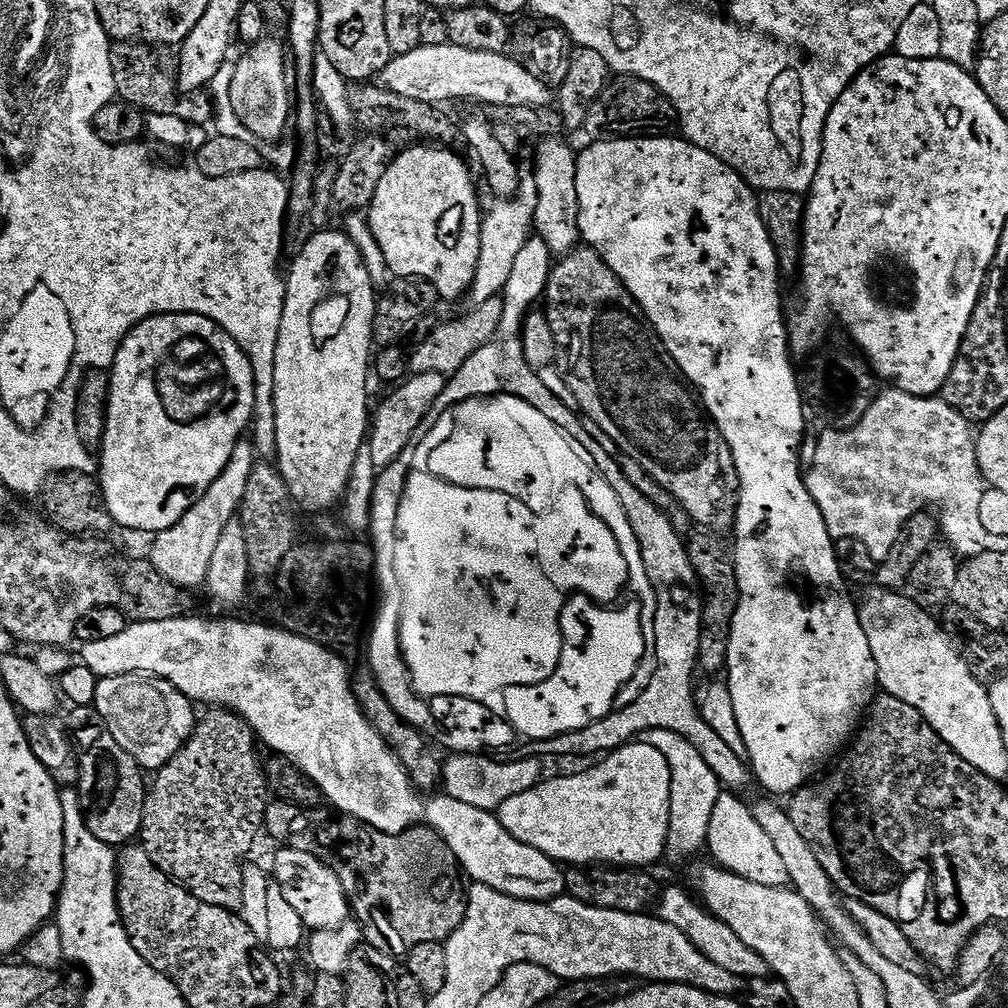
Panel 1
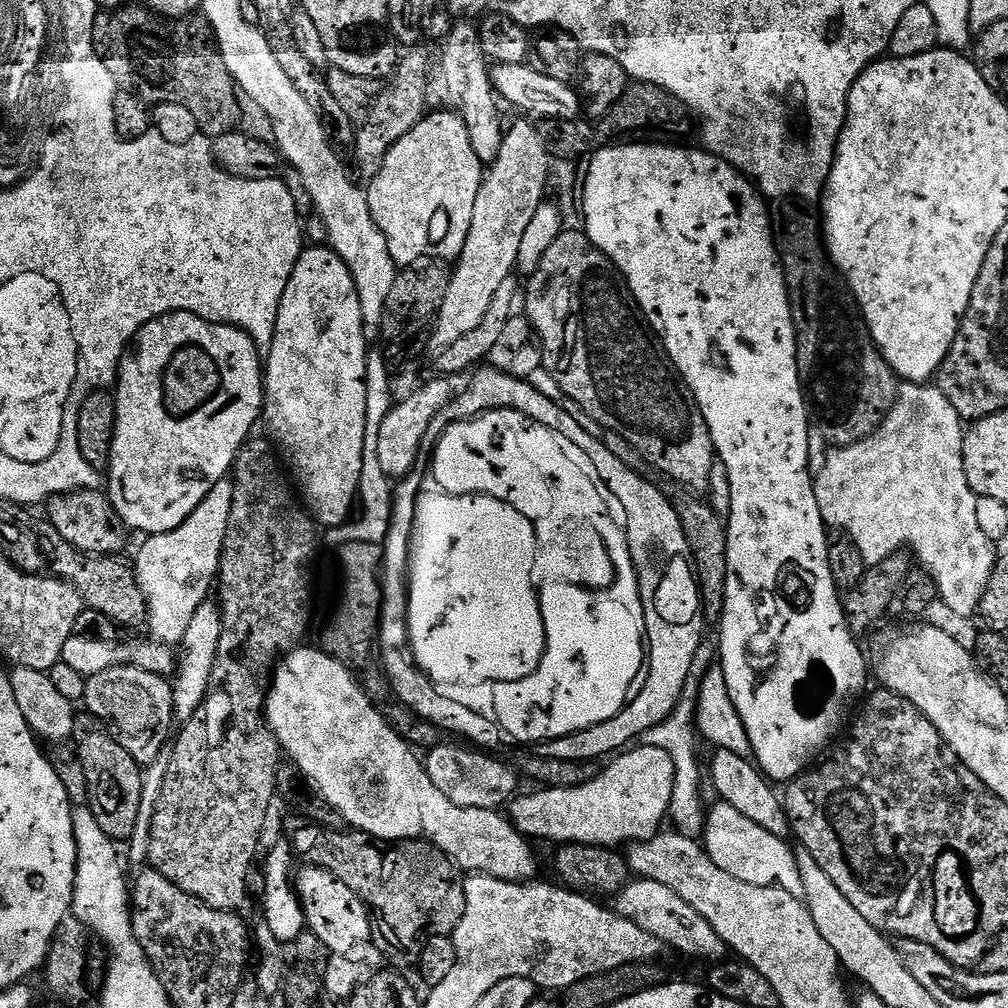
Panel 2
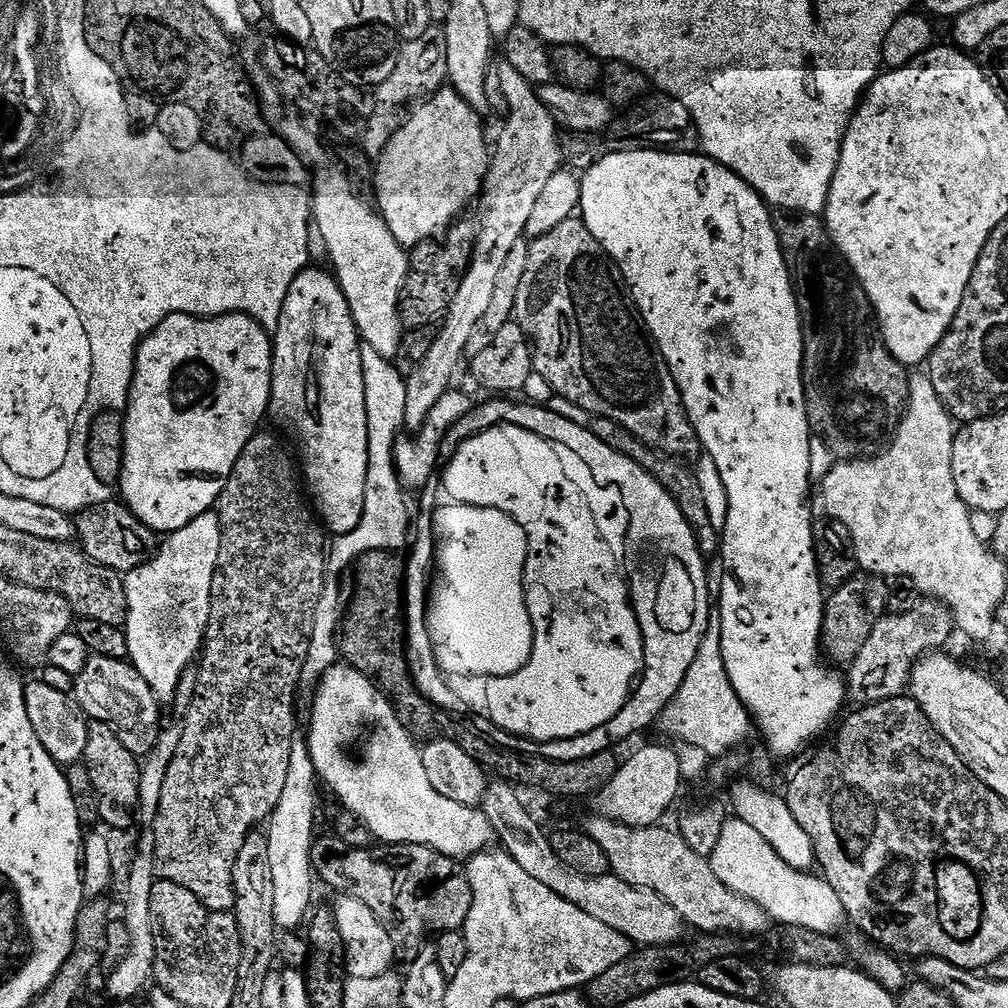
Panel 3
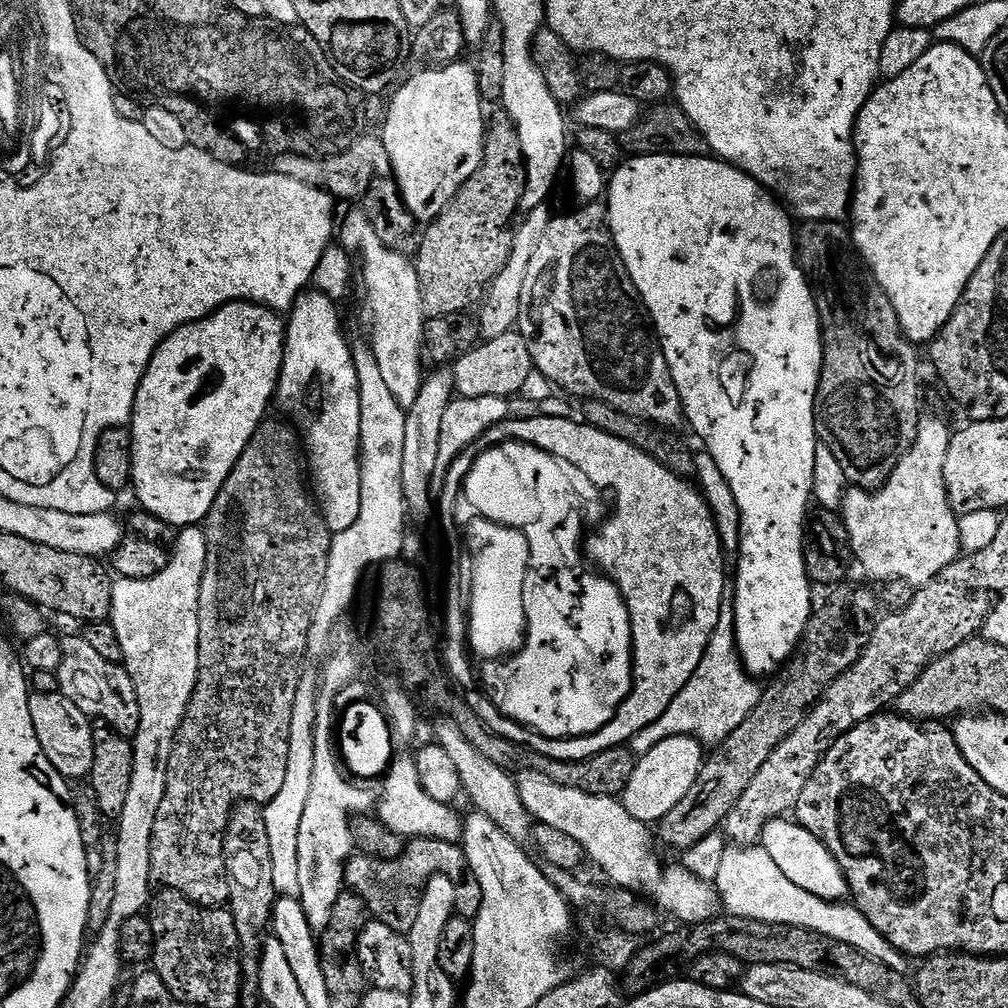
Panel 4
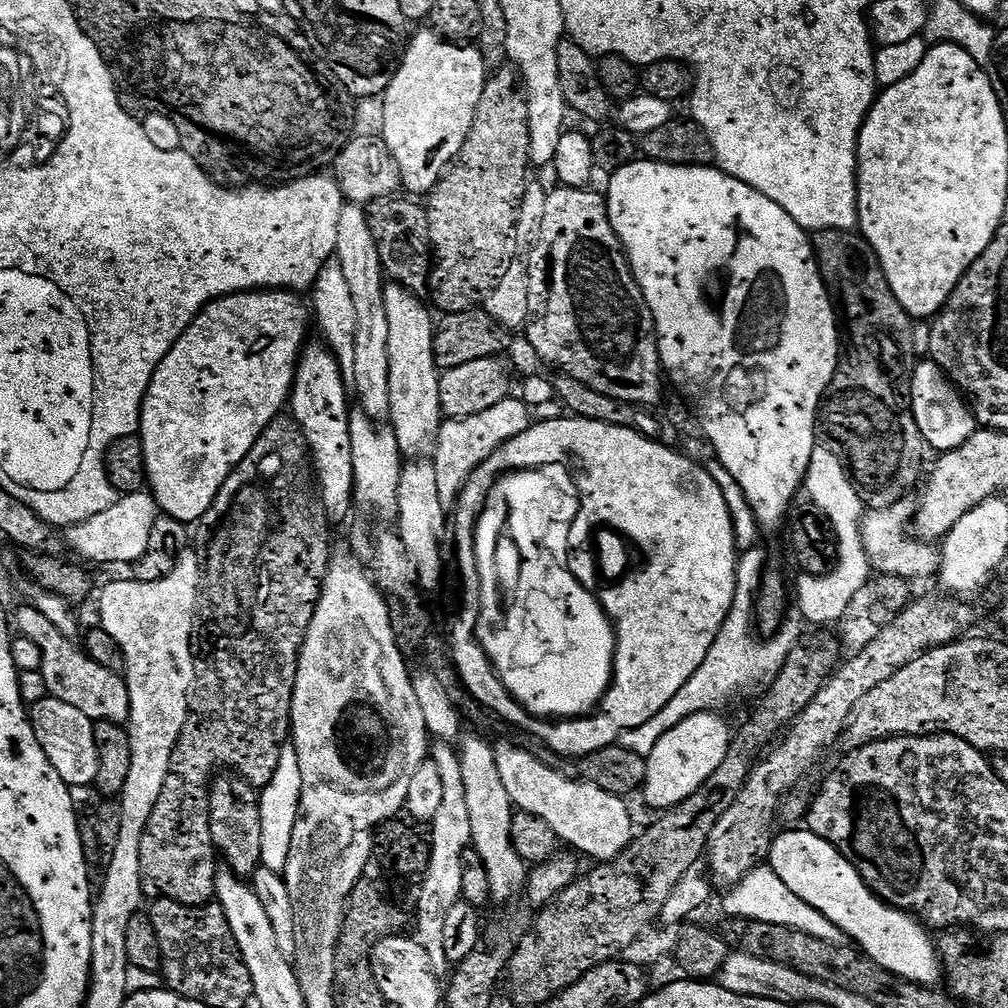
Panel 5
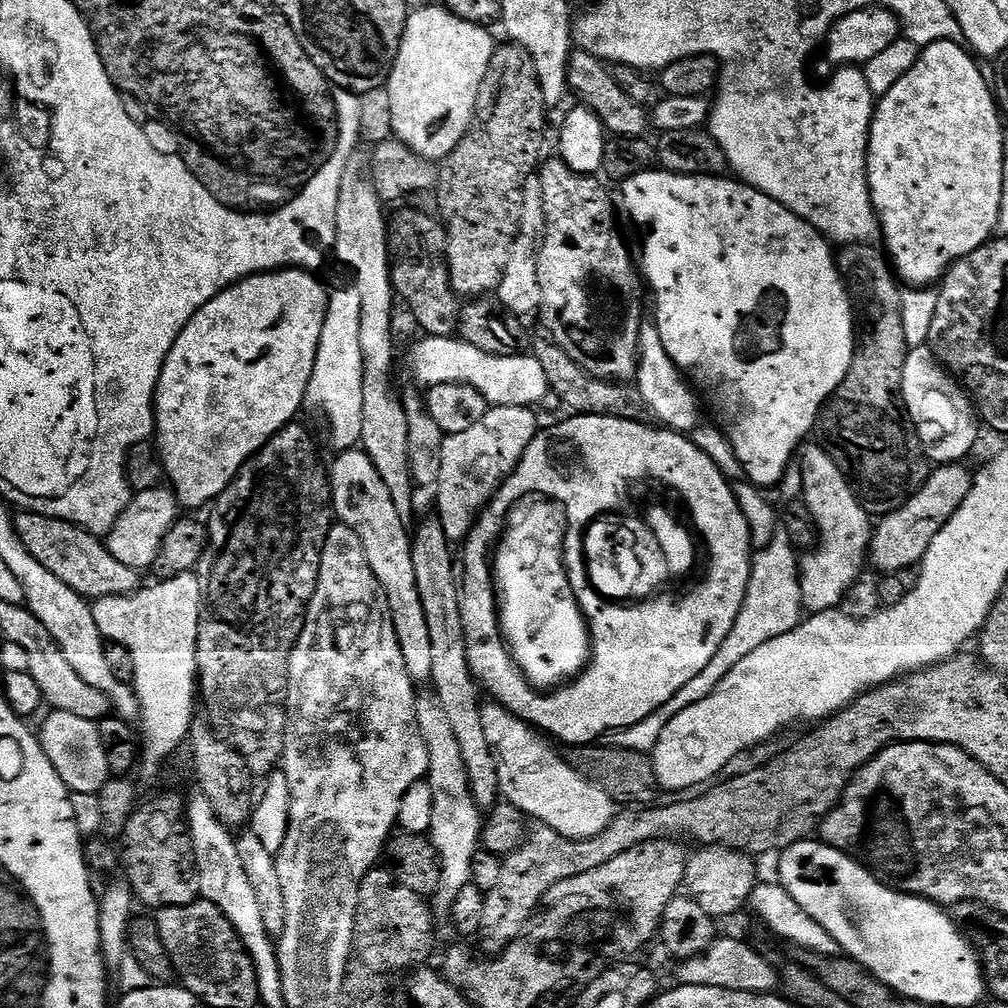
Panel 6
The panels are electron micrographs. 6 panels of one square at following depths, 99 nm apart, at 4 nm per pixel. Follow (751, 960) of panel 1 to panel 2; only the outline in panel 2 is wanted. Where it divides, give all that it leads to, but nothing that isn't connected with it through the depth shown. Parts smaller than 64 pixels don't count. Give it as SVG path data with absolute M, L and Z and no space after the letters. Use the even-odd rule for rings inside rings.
M633 879L626 887L614 897L614 910L622 918L634 922L636 926L642 926L646 934L654 934L654 938L660 940L661 945L673 948L684 956L693 956L696 960L708 960L707 962L720 962L729 955L730 950L718 938L718 930L694 910L694 906L686 906L683 898L678 898L670 886L662 886L662 882L653 880Z

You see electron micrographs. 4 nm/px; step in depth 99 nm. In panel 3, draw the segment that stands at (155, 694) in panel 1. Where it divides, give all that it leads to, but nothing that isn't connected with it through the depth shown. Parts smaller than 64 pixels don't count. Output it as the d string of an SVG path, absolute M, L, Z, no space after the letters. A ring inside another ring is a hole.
M89 655L88 663L75 677L74 698L89 721L106 722L106 726L110 726L114 734L118 734L118 742L122 742L122 746L126 746L130 754L138 758L149 756L162 731L162 705L146 678L142 678L142 674L138 674L138 670L128 660L93 655Z

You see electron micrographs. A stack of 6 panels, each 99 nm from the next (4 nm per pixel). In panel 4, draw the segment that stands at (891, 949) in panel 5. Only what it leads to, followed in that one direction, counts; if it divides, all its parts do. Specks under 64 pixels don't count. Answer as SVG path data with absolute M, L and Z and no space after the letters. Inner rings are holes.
M792 818L771 820L764 827L762 846L767 849L774 862L778 862L778 868L790 878L796 886L802 886L804 890L833 902L840 902L849 895L848 884L844 881L844 872L838 866L838 862L830 854L830 850L810 830L806 830L801 824Z

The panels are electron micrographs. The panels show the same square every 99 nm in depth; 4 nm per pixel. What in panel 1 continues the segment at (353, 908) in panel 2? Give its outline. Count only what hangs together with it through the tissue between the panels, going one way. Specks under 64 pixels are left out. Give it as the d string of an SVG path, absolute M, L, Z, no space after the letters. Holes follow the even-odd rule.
M283 846L275 849L276 857L270 866L271 875L275 884L282 890L282 898L290 902L290 906L302 918L305 929L312 932L321 932L331 928L341 928L349 923L350 909L346 890L342 890L342 882L338 882L338 874L330 870L314 854L306 854L306 850L294 850Z

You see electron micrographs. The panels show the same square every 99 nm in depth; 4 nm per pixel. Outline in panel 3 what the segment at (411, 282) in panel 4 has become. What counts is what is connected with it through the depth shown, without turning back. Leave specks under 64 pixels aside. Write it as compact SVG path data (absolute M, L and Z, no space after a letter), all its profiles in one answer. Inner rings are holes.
M339 171L315 173L312 215L322 232L328 260L333 264L340 289L346 294L361 341L374 346L382 358L395 361L400 343L406 340L406 329L400 323L400 297L408 281L410 256L398 238L390 234L380 212L356 193L358 188L352 176Z

